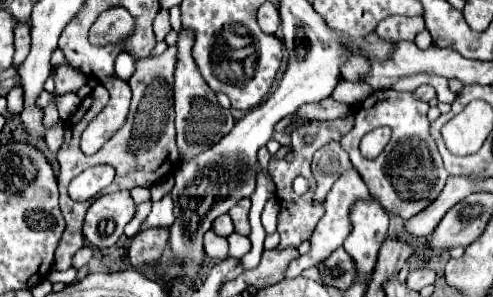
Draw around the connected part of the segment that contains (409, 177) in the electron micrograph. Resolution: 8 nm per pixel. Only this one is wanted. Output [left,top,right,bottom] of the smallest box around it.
[340,91,448,219]

